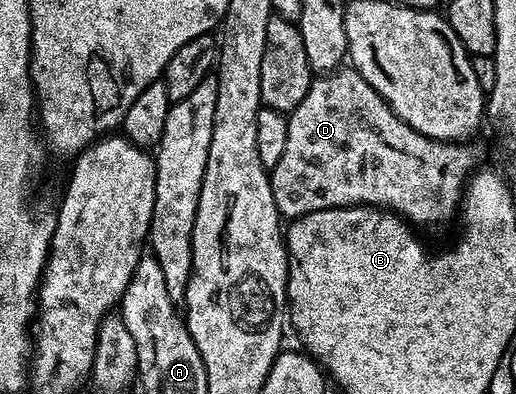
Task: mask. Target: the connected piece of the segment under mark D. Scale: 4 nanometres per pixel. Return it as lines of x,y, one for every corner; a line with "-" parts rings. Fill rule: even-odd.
342,65
335,71
322,74
310,82
307,89
307,97
299,101
295,110
288,112
287,118
287,149
283,149
283,157
279,157
279,165
275,165
269,171
269,180
271,181
271,193
275,197
277,212
286,220
292,221
298,219
300,215
315,213
316,211
326,211
332,207
375,207
393,212
394,215
404,217
410,224
417,223
445,223
449,218
458,214
465,190
465,184
469,181
469,176
474,170
473,151
464,142
444,143
438,139
428,139
426,135
421,135
415,129
411,129
405,122
395,114
389,106
363,81
363,77
356,71
352,65

